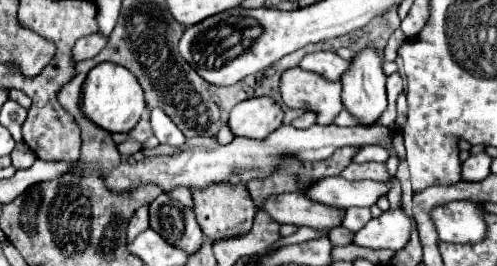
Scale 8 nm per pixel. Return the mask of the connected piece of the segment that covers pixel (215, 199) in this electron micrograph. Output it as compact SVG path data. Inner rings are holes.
M210 183L210 187L202 187L202 191L192 191L194 199L194 213L196 219L204 231L204 235L210 241L224 239L224 237L234 237L250 231L252 219L256 215L254 201L250 199L250 193L246 191L244 183L230 185L230 183Z

